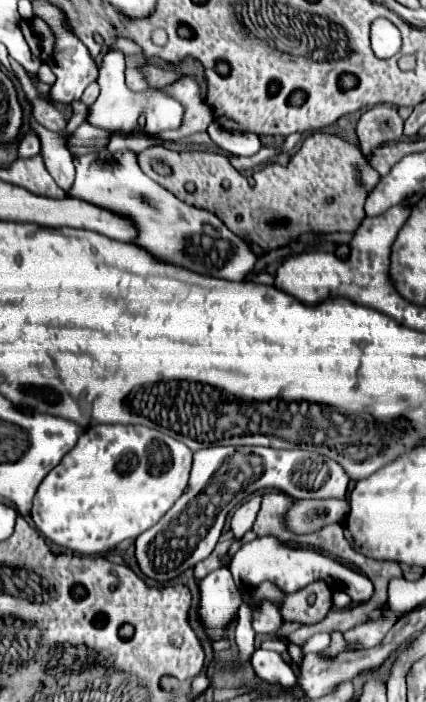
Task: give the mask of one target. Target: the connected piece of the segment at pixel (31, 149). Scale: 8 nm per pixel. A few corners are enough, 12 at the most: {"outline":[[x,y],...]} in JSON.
{"outline":[[28,131],[20,141],[18,155],[34,157],[40,147],[36,131]]}

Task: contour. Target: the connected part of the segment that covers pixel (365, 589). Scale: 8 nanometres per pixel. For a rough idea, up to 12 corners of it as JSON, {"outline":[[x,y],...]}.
{"outline":[[280,539],[242,543],[230,571],[244,603],[248,587],[272,581],[294,593],[340,579],[354,603],[372,581],[316,549]]}

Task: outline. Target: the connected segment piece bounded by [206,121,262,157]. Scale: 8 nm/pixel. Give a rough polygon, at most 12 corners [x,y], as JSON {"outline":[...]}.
{"outline":[[216,121],[210,139],[232,155],[254,155],[262,143],[250,131],[232,131]]}

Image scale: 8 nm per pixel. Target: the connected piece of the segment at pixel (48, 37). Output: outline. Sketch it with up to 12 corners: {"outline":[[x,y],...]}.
{"outline":[[40,17],[30,29],[40,47],[40,59],[48,61],[54,53],[52,29]]}

